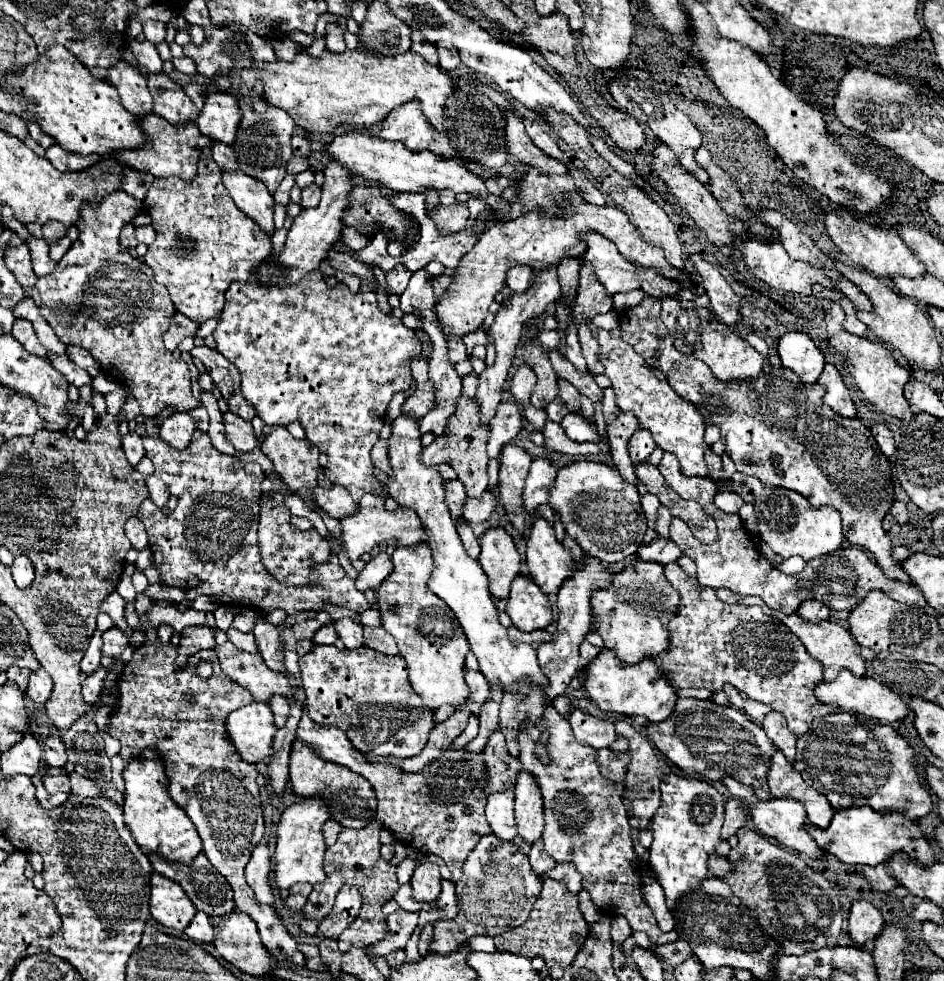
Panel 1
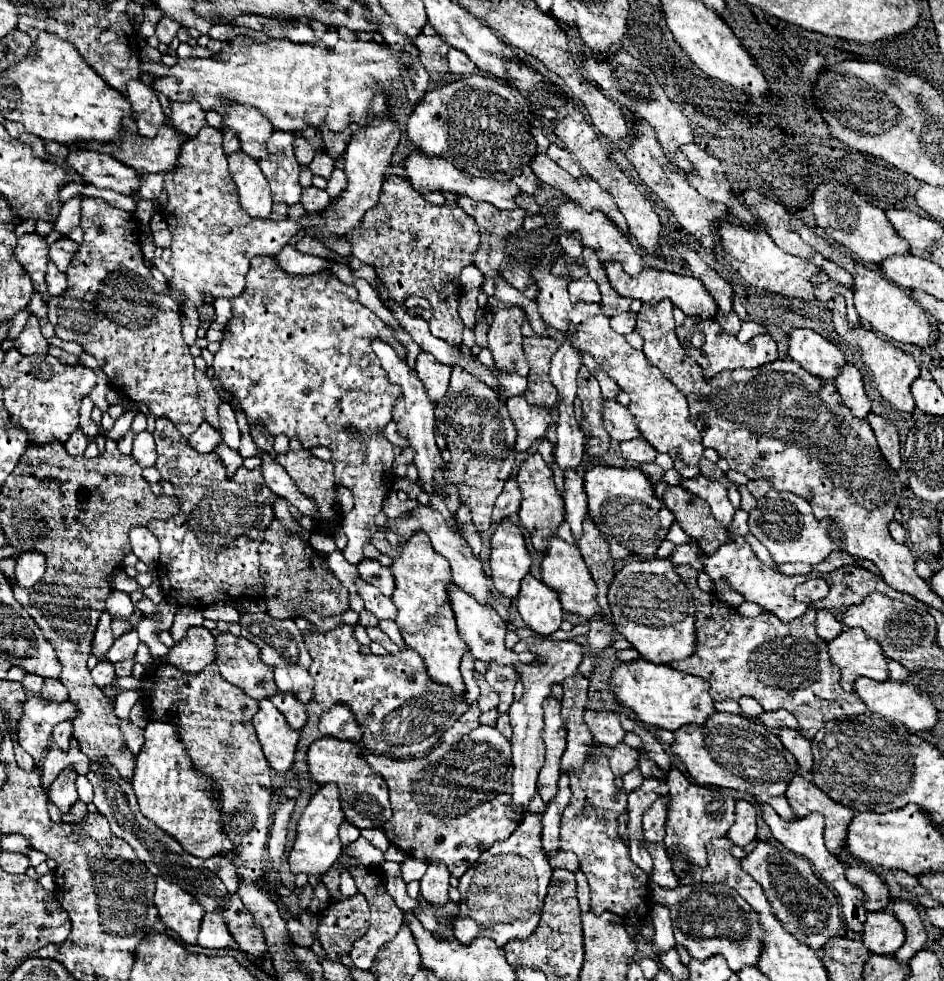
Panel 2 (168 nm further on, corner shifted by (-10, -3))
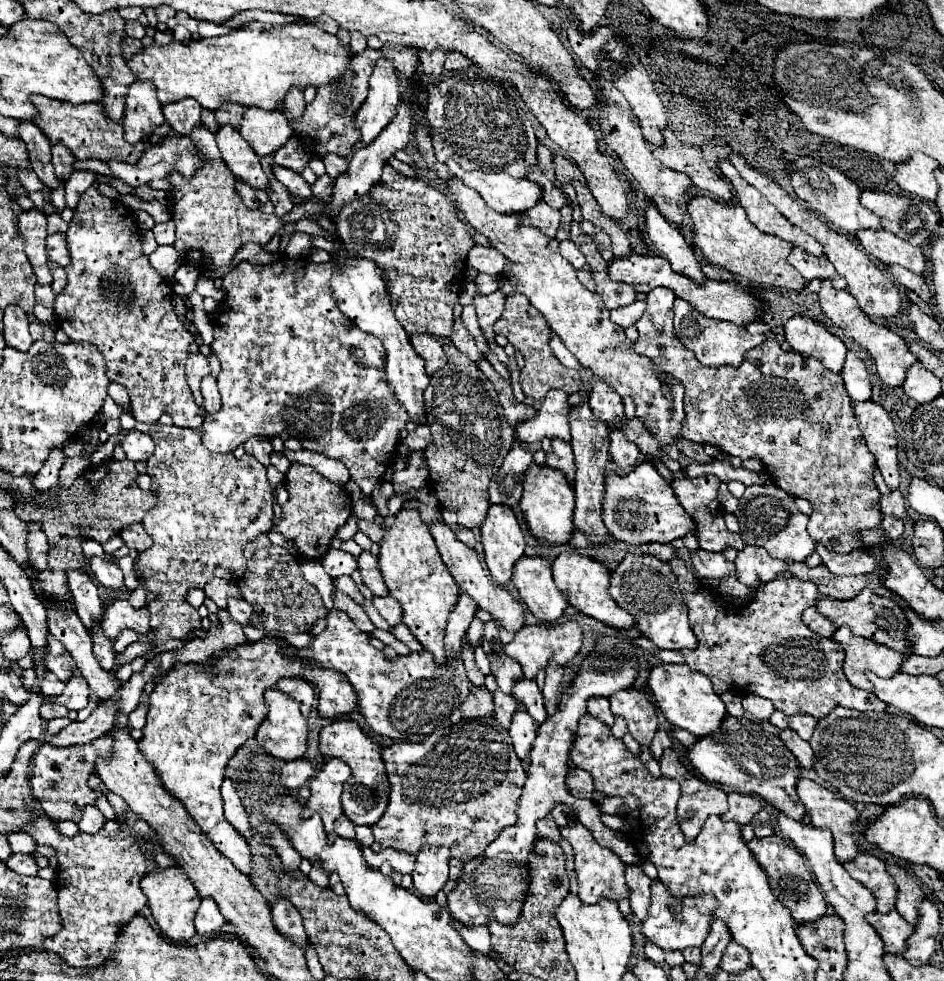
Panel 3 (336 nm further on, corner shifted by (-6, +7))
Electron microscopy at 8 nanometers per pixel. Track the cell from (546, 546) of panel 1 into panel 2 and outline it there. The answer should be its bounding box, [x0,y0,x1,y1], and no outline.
[541,536,603,620]

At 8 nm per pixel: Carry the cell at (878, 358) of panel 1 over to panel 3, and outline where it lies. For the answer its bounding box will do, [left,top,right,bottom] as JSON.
[819,280,915,388]

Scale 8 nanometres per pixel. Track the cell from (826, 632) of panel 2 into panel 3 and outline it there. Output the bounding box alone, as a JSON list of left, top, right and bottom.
[803,606,835,638]

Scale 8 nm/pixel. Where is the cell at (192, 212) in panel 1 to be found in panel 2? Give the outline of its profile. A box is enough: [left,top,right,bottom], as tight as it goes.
[161,126,319,310]

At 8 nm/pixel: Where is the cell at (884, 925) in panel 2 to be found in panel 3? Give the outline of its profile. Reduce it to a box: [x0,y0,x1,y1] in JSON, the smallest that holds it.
[865,910,913,954]

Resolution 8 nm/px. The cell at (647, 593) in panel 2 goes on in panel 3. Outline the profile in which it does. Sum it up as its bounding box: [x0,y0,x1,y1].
[609,552,697,650]

